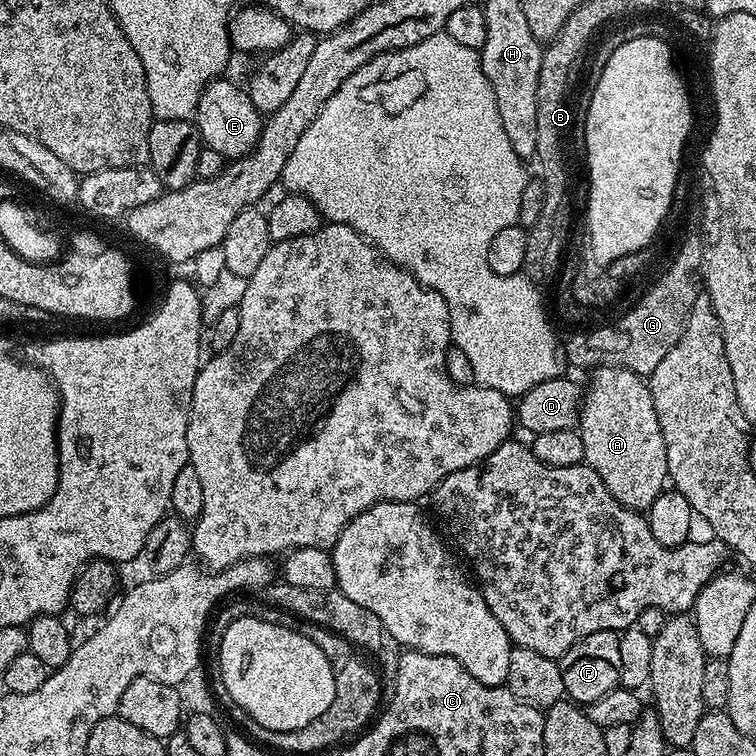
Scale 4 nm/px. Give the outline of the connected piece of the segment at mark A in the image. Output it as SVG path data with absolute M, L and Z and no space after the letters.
M597 367L591 373L592 381L583 393L580 406L578 431L584 447L584 460L602 478L606 490L626 508L646 510L669 483L666 462L666 442L662 426L658 426L658 410L654 410L654 398L647 383L636 373L623 367Z

